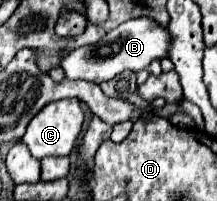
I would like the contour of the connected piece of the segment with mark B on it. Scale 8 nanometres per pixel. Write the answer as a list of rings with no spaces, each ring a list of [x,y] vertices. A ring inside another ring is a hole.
[[[140,16],[140,18],[132,18],[132,20],[116,26],[96,44],[82,46],[82,48],[68,52],[62,58],[62,68],[64,68],[68,80],[90,80],[90,82],[100,84],[100,82],[106,82],[106,80],[118,76],[122,70],[138,72],[138,70],[148,68],[152,60],[166,58],[170,44],[172,44],[172,34],[168,32],[168,28],[162,28],[152,18]]]

